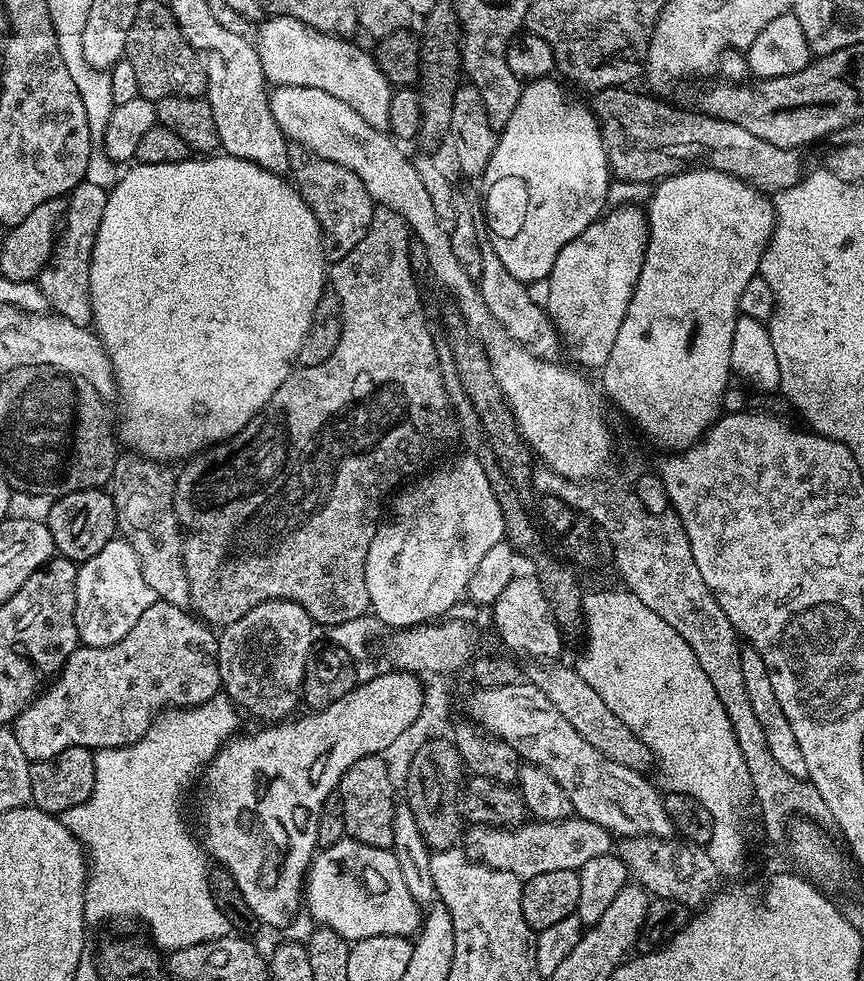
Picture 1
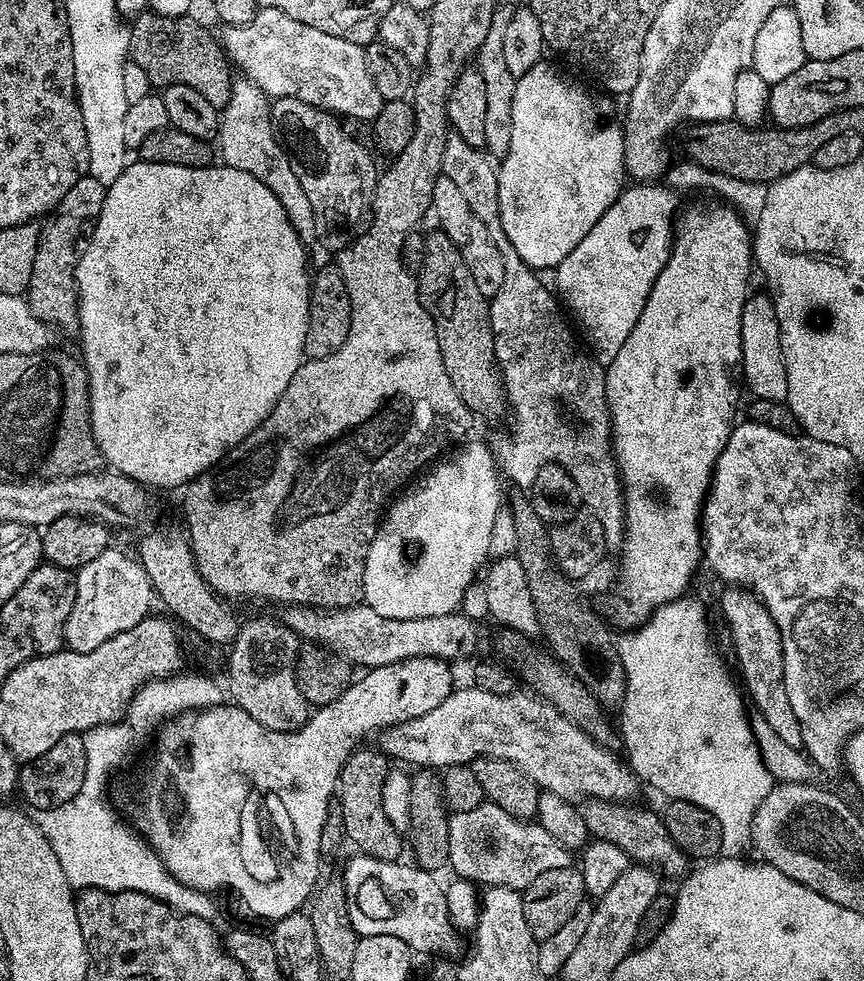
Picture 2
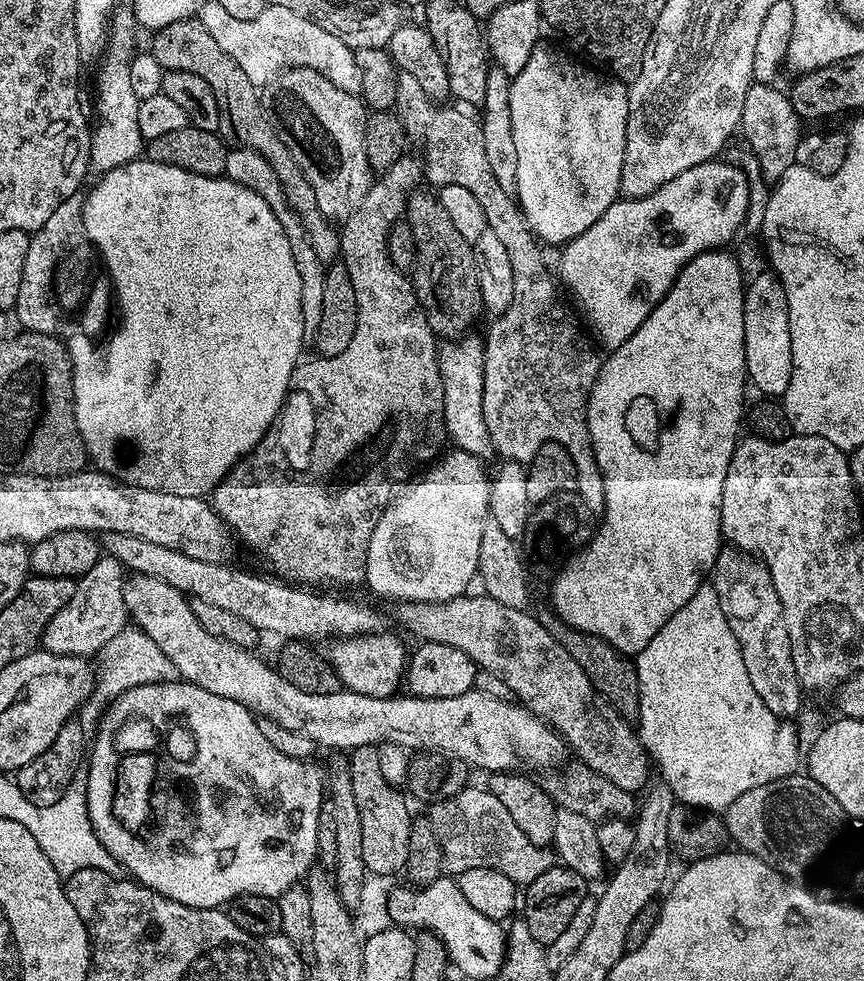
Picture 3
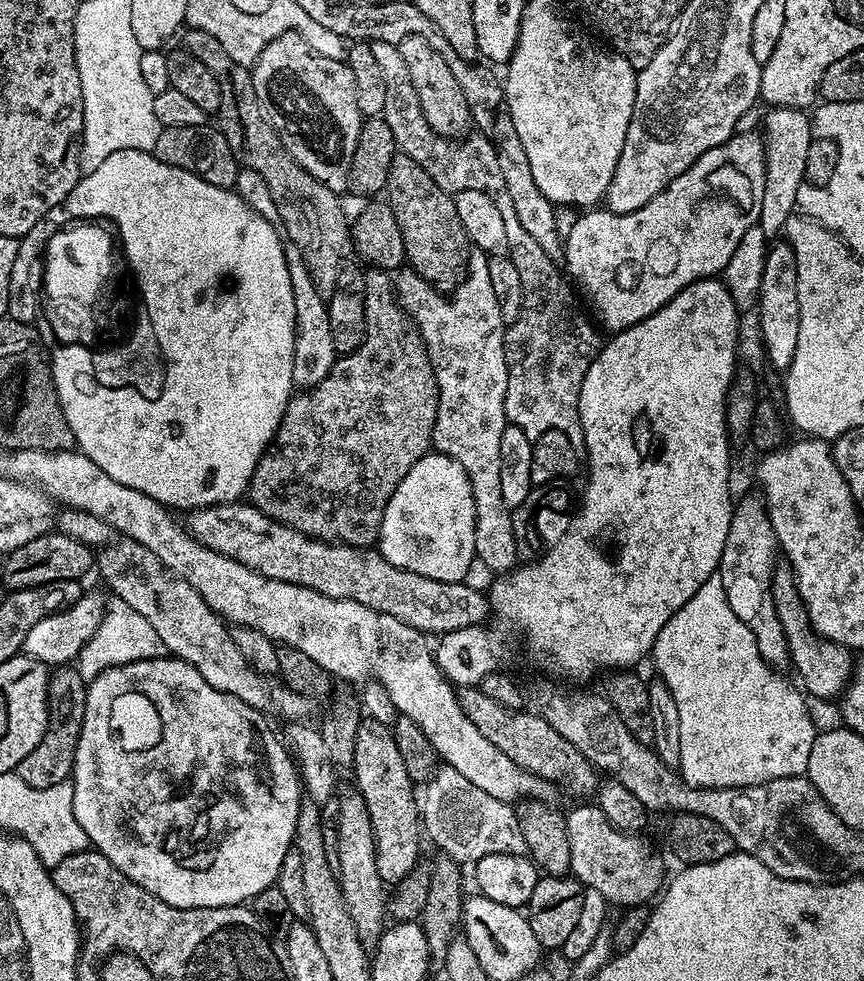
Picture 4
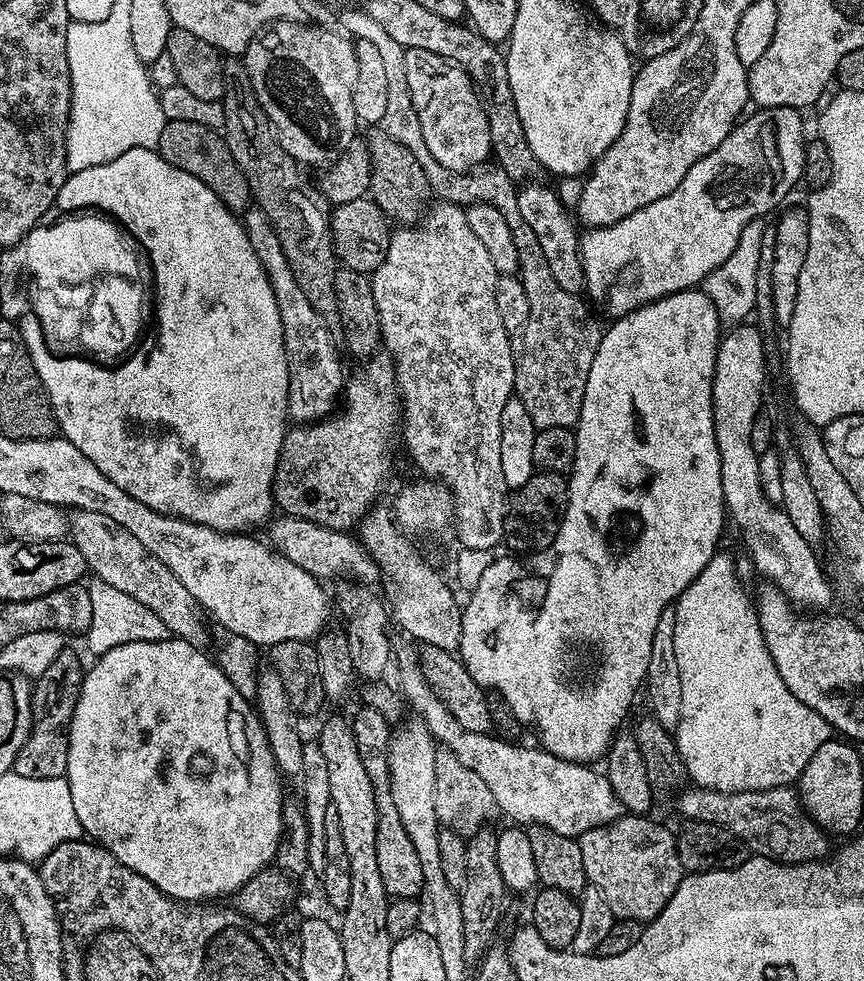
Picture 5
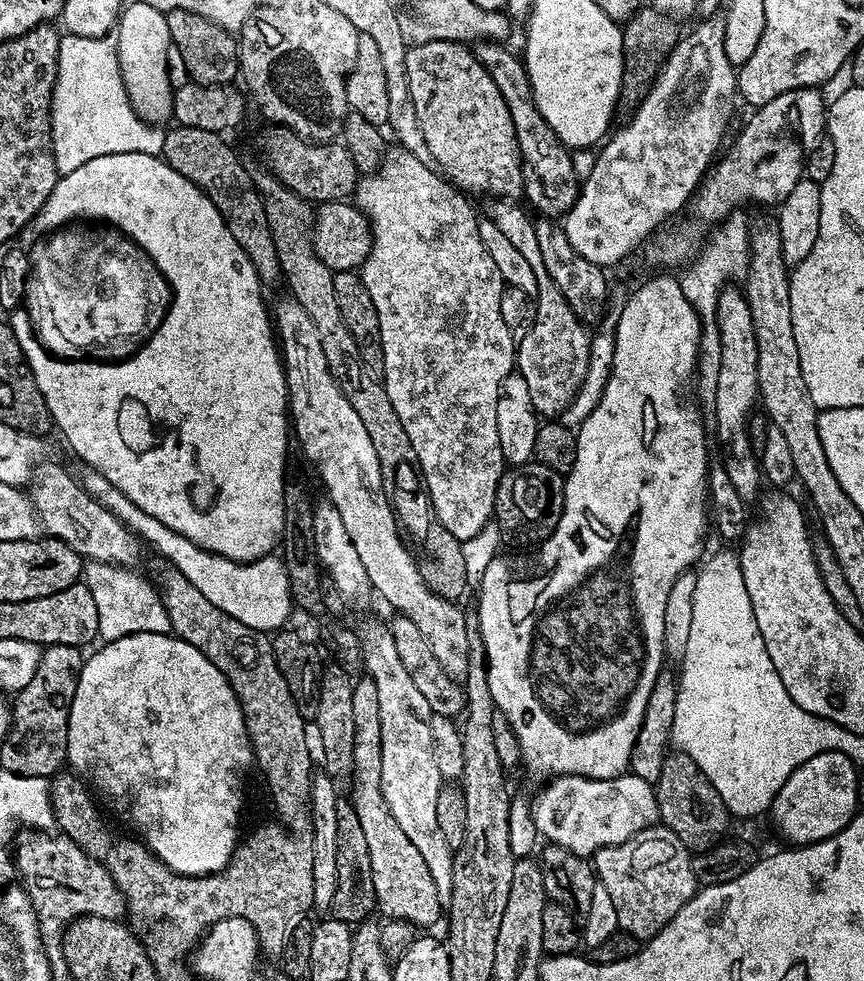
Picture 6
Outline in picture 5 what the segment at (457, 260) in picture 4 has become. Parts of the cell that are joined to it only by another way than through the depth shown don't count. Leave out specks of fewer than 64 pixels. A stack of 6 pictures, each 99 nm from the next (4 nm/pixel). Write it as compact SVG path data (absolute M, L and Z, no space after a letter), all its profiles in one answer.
M372 130L366 136L368 156L372 160L372 187L370 189L371 199L376 201L377 206L384 211L385 216L393 218L401 225L412 226L425 215L429 207L430 189L428 179L414 154L402 146L402 142L394 142L390 134L383 130Z

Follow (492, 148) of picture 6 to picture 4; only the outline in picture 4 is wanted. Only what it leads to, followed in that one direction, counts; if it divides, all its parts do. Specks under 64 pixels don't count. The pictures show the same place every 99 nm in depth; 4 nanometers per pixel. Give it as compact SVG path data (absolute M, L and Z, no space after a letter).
M411 36L398 45L402 54L402 62L410 70L410 82L414 82L414 90L418 90L418 102L422 106L422 114L426 114L426 122L440 136L460 138L469 131L472 115L466 106L466 94L462 94L462 86L458 86L458 78L450 74L450 66L422 38Z

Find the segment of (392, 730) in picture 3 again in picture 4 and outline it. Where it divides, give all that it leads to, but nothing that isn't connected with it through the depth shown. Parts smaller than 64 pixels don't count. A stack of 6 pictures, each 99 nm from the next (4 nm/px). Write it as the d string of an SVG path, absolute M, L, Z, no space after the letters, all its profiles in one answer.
M127 538L106 544L98 552L98 572L99 568L101 578L113 588L114 596L150 620L162 638L166 652L194 666L194 670L198 670L214 690L234 694L234 698L246 702L246 706L256 708L269 717L276 715L292 720L288 722L307 721L304 719L311 714L313 701L287 688L283 680L263 676L250 667L246 658L238 654L229 625L216 615L190 582L175 576L165 564L154 558L154 554L150 554L150 550L146 550L146 546Z

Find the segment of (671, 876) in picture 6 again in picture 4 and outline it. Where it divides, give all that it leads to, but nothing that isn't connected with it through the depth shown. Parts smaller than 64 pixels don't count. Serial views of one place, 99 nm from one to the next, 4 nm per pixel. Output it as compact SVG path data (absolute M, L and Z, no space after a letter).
M595 803L577 804L580 805L564 817L564 829L570 840L571 875L585 888L596 888L609 905L620 904L621 909L644 906L655 901L666 875L664 876L663 862L652 853L652 848L643 840L643 835L620 832L605 818L603 810Z

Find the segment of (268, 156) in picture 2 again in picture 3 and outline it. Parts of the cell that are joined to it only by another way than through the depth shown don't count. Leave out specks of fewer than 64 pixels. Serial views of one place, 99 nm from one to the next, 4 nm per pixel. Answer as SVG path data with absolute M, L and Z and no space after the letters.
M233 147L226 158L224 176L229 180L238 182L238 186L246 186L246 190L254 190L261 198L266 198L266 206L274 210L274 218L278 218L282 230L286 230L286 242L290 242L290 251L294 253L294 262L298 266L298 278L302 278L302 322L305 329L314 330L322 320L322 293L326 282L324 281L325 261L314 254L314 246L310 242L310 234L306 234L306 226L302 218L286 200L282 190L282 182L278 182L278 174L274 174L274 166L266 162L262 154L249 148Z

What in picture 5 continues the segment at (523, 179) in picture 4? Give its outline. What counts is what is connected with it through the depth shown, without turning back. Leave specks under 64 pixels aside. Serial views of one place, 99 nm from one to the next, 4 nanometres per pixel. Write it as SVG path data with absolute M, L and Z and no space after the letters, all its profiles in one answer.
M528 184L517 191L518 211L522 213L522 218L526 218L526 226L534 230L534 238L538 238L538 246L542 246L542 254L546 257L546 263L550 266L554 278L558 278L558 286L562 290L577 294L585 291L584 270L582 268L582 258L580 257L581 233L576 232L578 224L570 217L569 209L564 207L560 201L555 187L547 188L544 184Z

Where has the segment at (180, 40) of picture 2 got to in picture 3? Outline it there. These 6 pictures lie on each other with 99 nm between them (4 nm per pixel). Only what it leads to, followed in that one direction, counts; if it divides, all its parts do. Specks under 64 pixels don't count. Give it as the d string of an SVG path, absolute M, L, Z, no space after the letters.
M198 18L170 22L170 26L155 29L153 36L156 37L152 40L150 51L165 70L186 70L190 74L198 74L198 78L203 78L210 85L210 90L214 90L214 98L218 98L219 135L233 145L262 154L266 162L274 166L274 174L278 174L278 182L282 182L286 200L302 218L306 234L310 234L314 254L318 254L322 261L335 261L340 255L339 231L334 227L333 221L326 219L318 210L314 190L310 182L306 182L306 174L302 174L298 162L294 162L290 150L286 150L286 142L278 138L276 125L266 115L262 96L260 100L259 94L256 93L259 92L257 85L252 84L250 78L246 78L242 66L238 66L238 62L234 62L234 58L230 58L230 54L226 54L222 46L218 46L214 34L210 34L210 30L206 30L206 26L202 26Z

